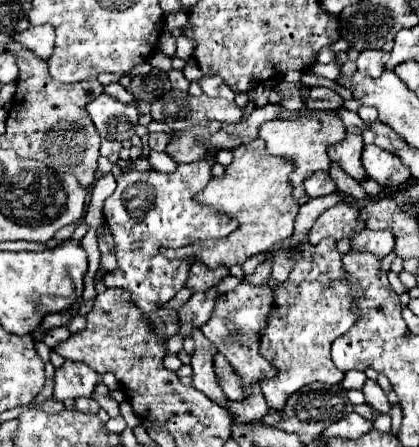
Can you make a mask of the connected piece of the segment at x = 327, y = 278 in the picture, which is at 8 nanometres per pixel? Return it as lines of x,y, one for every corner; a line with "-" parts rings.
324,238
316,246
304,244
292,252
292,258
296,260
296,266
290,272
288,282
274,290
270,322
260,332
262,356
276,370
274,378
262,378
262,392
270,412
278,414
282,414
286,400
302,386
312,382
340,384
344,380
344,372
330,360
330,344
358,320
352,312
350,282
334,240

